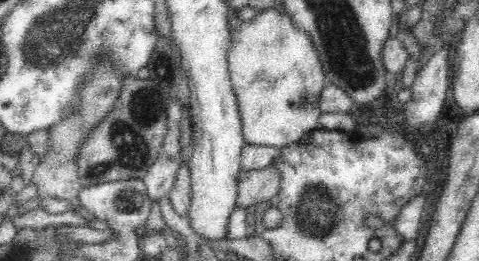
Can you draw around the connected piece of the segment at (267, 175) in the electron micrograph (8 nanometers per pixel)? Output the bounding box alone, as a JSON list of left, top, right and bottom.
[237,165,281,208]

